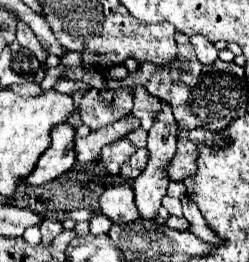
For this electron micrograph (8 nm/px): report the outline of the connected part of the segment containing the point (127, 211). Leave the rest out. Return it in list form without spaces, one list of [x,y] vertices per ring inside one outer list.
[[[120,184],[120,186],[108,188],[100,196],[100,210],[112,222],[118,222],[118,224],[134,222],[136,218],[140,218],[140,212],[134,204],[134,192],[132,192],[130,184]]]

